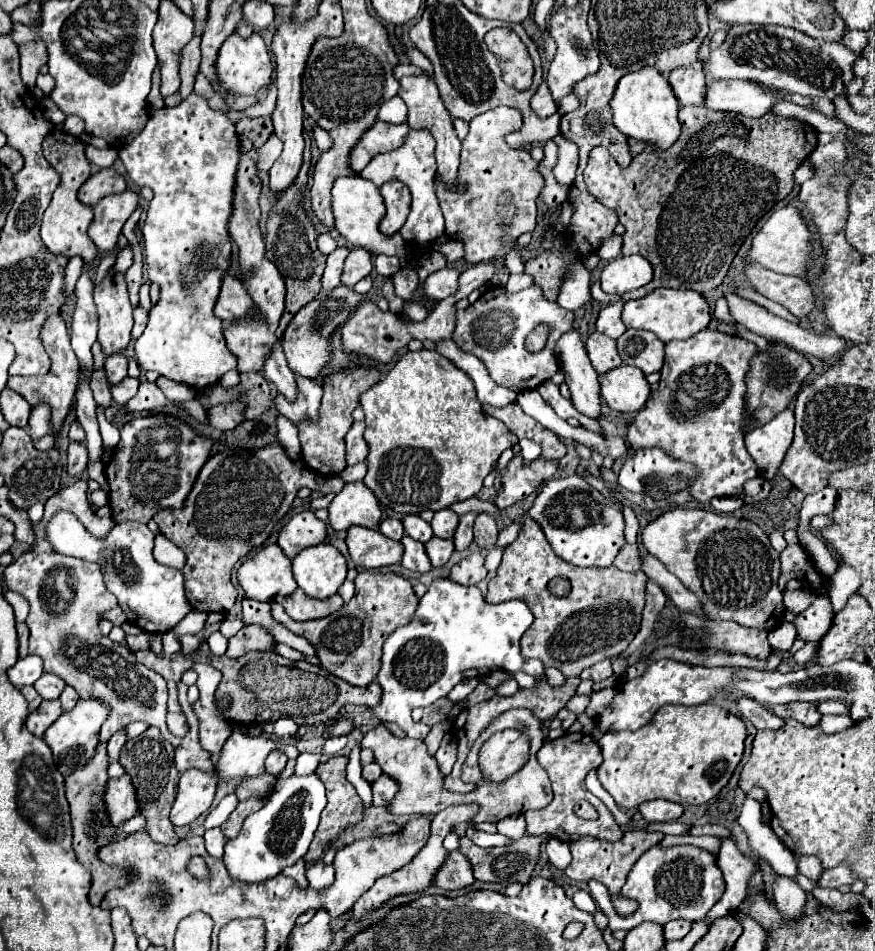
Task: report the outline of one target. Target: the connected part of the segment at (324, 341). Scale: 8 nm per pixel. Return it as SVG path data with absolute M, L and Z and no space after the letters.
M337 286L331 292L321 294L321 298L315 298L313 302L303 306L293 316L293 320L289 322L289 326L283 332L281 346L285 350L285 356L287 356L287 362L289 362L291 370L295 374L307 376L307 378L317 378L321 374L321 368L329 360L329 336L331 336L331 332L341 322L349 320L351 314L355 312L355 306L359 306L359 302L363 302L363 300L369 300L369 296L367 294L357 294L349 286Z

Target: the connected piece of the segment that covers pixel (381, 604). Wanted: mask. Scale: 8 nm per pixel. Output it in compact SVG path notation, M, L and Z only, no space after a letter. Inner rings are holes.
M359 572L355 578L355 588L357 596L327 618L297 622L289 614L285 614L283 607L276 602L271 604L271 614L277 622L285 624L293 634L309 640L317 652L321 666L327 668L331 674L343 678L349 684L351 678L355 678L353 686L369 686L381 670L381 654L387 636L393 634L399 626L405 626L413 620L415 608L419 606L419 598L411 582L393 572L387 574Z

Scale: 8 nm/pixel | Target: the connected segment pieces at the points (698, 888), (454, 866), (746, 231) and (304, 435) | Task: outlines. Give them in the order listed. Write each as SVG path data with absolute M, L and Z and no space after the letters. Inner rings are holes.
M692 845L671 848L653 846L633 864L631 872L627 874L627 882L621 890L623 898L637 902L637 910L629 916L619 916L615 912L613 896L607 890L607 886L603 886L597 880L589 880L589 894L603 910L603 914L609 918L611 930L631 930L643 922L667 924L677 918L697 922L713 908L713 904L721 900L723 892L725 880L723 872L717 866L717 858L712 853Z
M451 852L443 866L437 870L433 884L443 890L459 890L473 884L473 870L461 852Z
M685 106L679 110L683 124L681 136L663 154L643 150L627 168L621 168L607 148L597 146L591 152L585 168L587 190L607 208L613 208L619 222L625 226L623 234L623 256L641 254L653 266L653 280L623 296L623 300L641 298L655 288L691 288L699 294L715 290L731 260L739 252L745 238L751 234L755 224L767 214L779 200L783 200L793 188L793 172L801 166L803 158L809 156L817 146L817 130L797 120L777 118L765 114L761 118L747 118L735 112L713 111L701 106Z
M345 366L323 380L323 400L317 418L305 418L297 424L301 440L301 460L317 476L337 476L345 470L345 434L353 424L351 412L359 406L359 394L371 388L379 380L381 372L377 368L357 368Z

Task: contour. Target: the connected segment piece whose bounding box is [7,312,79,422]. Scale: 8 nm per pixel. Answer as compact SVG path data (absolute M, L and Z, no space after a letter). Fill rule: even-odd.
M61 312L49 314L45 324L41 326L39 338L45 346L45 352L51 358L51 370L43 376L9 376L7 388L19 392L31 406L35 402L49 402L51 408L55 410L55 422L63 422L63 414L67 414L67 406L71 406L71 400L75 396L75 386L77 386L77 376L79 376L79 360L71 348L71 338L69 338L69 328L61 316Z

